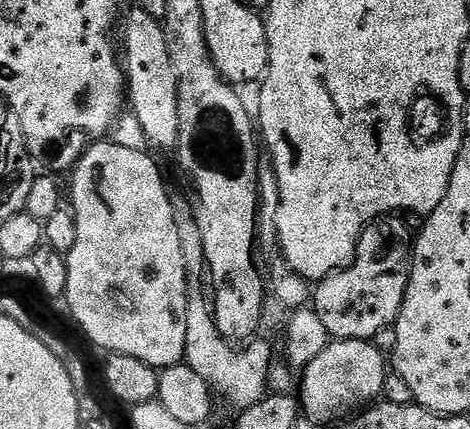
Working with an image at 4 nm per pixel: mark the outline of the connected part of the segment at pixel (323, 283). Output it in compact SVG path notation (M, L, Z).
M382 216L376 222L370 222L361 233L353 263L346 270L328 274L316 283L311 294L311 309L319 316L319 320L323 320L330 339L373 340L380 330L388 326L390 329L396 323L407 292L411 261L409 230L401 226L397 218L400 217Z

